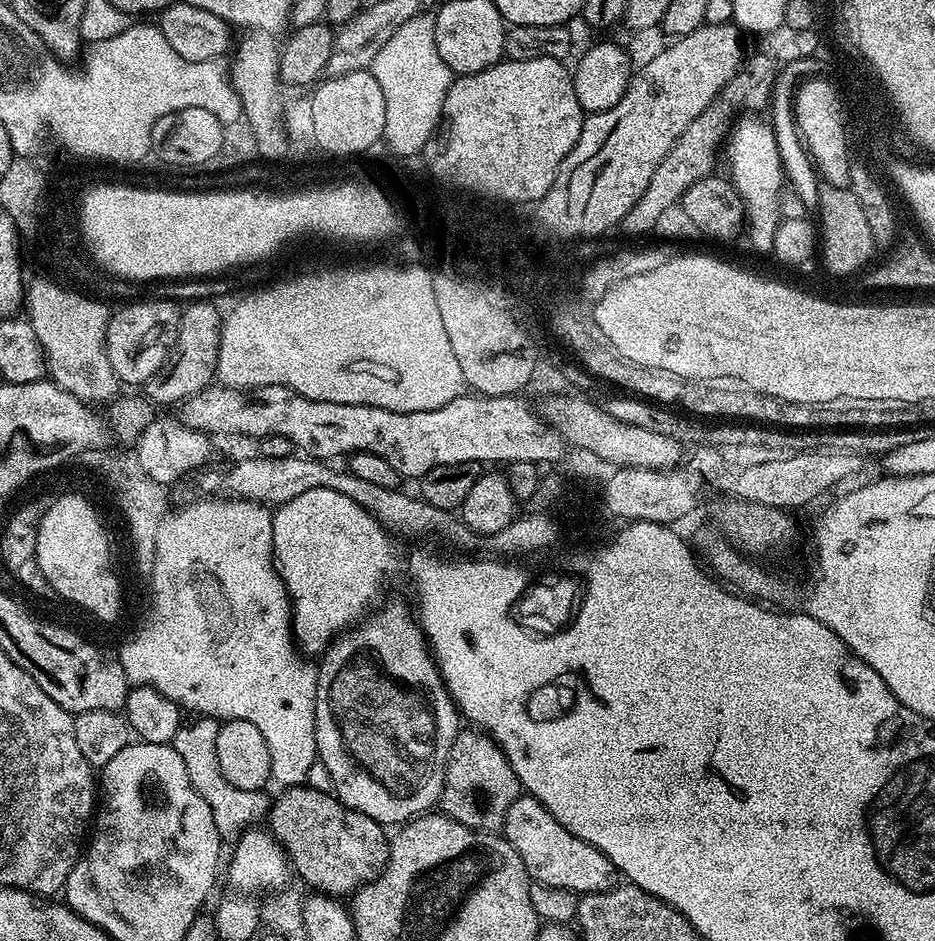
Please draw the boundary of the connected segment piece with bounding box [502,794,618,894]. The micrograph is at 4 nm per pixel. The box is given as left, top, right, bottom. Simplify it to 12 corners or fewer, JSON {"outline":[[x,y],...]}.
{"outline":[[530,795],[502,835],[535,883],[577,894],[618,883],[608,855]]}

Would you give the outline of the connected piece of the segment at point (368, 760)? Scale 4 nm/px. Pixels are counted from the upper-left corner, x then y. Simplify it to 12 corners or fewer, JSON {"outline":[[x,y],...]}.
{"outline":[[409,605],[316,669],[336,799],[400,826],[437,807],[462,717]]}

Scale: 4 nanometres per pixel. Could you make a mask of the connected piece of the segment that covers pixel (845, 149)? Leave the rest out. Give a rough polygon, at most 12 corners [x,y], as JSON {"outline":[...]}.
{"outline":[[831,79],[796,92],[796,128],[823,183],[849,187]]}

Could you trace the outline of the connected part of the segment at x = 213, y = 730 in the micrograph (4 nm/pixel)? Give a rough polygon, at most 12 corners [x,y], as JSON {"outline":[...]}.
{"outline":[[213,717],[181,723],[171,745],[206,798],[221,841],[267,817],[264,790],[226,780]]}

